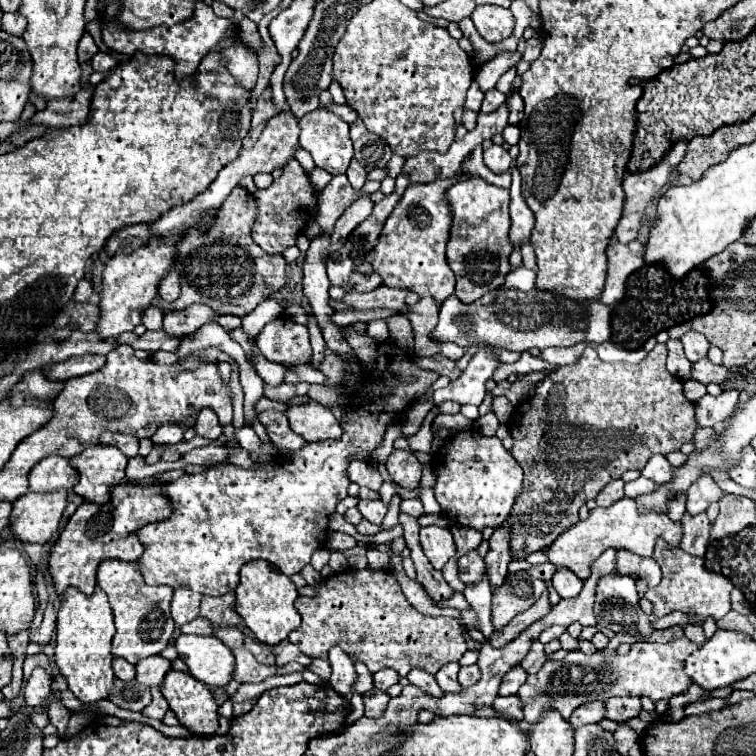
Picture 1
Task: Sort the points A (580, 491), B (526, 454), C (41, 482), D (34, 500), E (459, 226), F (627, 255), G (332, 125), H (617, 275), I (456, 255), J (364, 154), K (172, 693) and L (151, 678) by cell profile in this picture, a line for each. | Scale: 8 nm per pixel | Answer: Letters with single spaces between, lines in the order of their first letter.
A B
C
D
E I
F H
G
J
K
L

